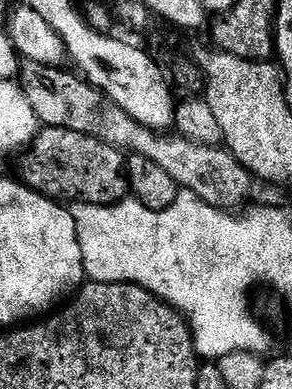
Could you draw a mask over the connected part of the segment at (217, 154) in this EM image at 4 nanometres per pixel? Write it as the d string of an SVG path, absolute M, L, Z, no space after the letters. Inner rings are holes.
M25 63L18 73L20 89L30 106L34 106L34 114L41 125L78 130L115 148L150 158L150 162L162 166L162 170L166 170L166 174L170 174L170 178L174 178L174 182L183 191L193 192L202 202L215 208L236 210L239 209L236 208L239 204L249 203L247 200L252 192L254 177L232 157L227 148L195 144L182 135L155 132L153 128L142 126L134 122L134 118L130 118L126 110L122 110L117 104L106 102L104 93L93 88L87 80L64 71L63 67L47 68L41 64Z

